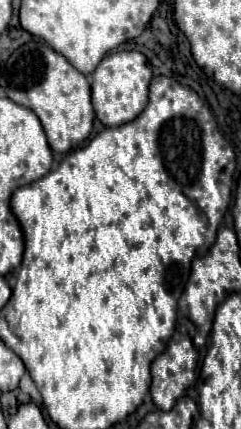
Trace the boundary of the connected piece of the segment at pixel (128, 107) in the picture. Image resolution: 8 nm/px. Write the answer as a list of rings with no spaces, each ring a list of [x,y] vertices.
[[[119,51],[119,53],[107,55],[95,69],[93,83],[91,83],[93,109],[97,113],[97,119],[105,127],[119,127],[119,125],[125,125],[127,121],[133,121],[147,105],[151,77],[153,77],[153,71],[143,53]]]

